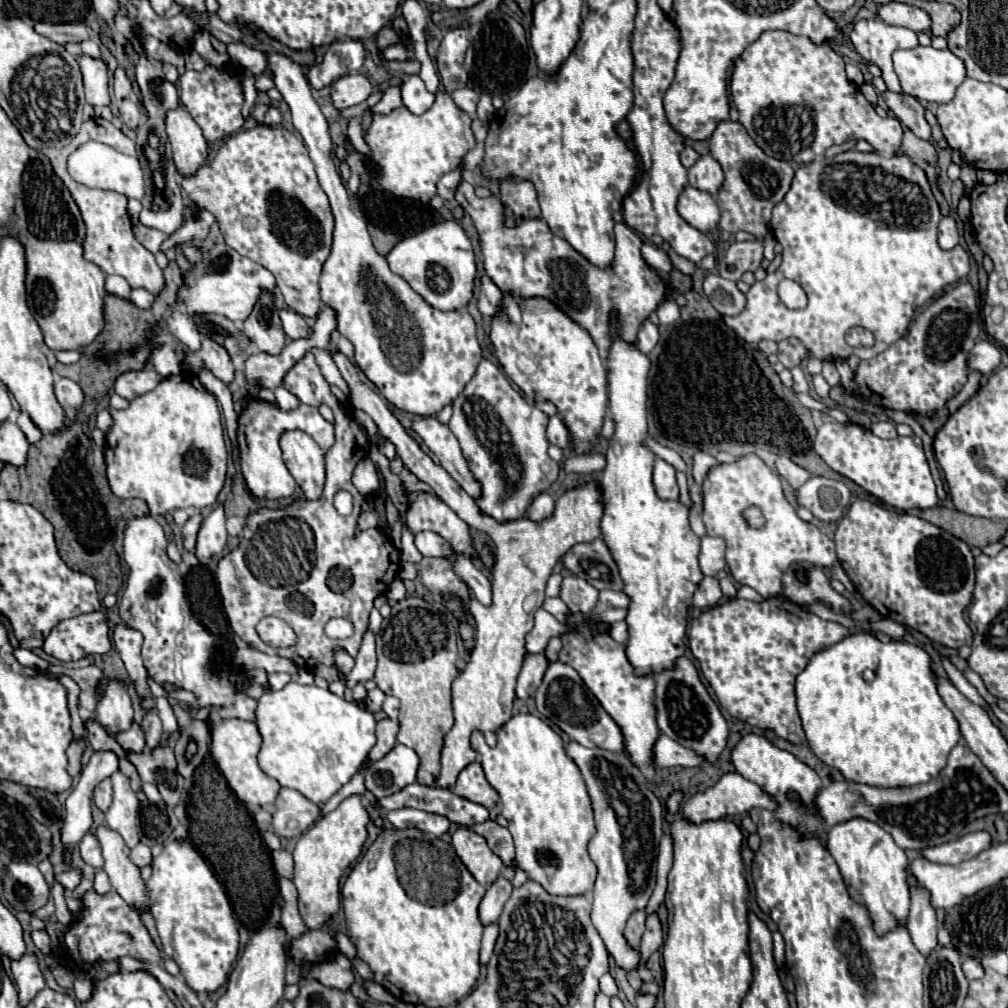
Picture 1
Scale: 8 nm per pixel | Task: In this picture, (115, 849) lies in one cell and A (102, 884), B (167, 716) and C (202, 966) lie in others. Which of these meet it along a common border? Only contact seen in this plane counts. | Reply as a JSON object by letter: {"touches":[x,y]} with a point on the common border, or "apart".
{"A":{"touches":[108,877]},"B":"apart","C":{"touches":[146,896]}}

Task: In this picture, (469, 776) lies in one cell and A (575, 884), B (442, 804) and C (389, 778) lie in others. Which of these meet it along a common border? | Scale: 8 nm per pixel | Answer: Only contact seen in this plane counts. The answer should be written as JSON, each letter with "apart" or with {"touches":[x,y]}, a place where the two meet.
{"A":{"touches":[489,782]},"B":{"touches":[471,800]},"C":"apart"}

